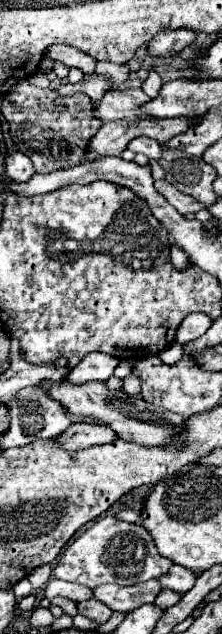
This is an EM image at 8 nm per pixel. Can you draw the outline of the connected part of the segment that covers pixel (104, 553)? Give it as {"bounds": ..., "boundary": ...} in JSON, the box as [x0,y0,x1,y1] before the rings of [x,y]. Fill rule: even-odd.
{"bounds":[53,517,171,589],"boundary":[[[99,517],[95,525],[75,537],[71,545],[63,551],[53,575],[63,581],[75,581],[89,589],[97,589],[105,583],[137,585],[165,575],[171,565],[171,559],[165,559],[157,553],[157,547],[143,525],[125,523],[115,517]]]}

